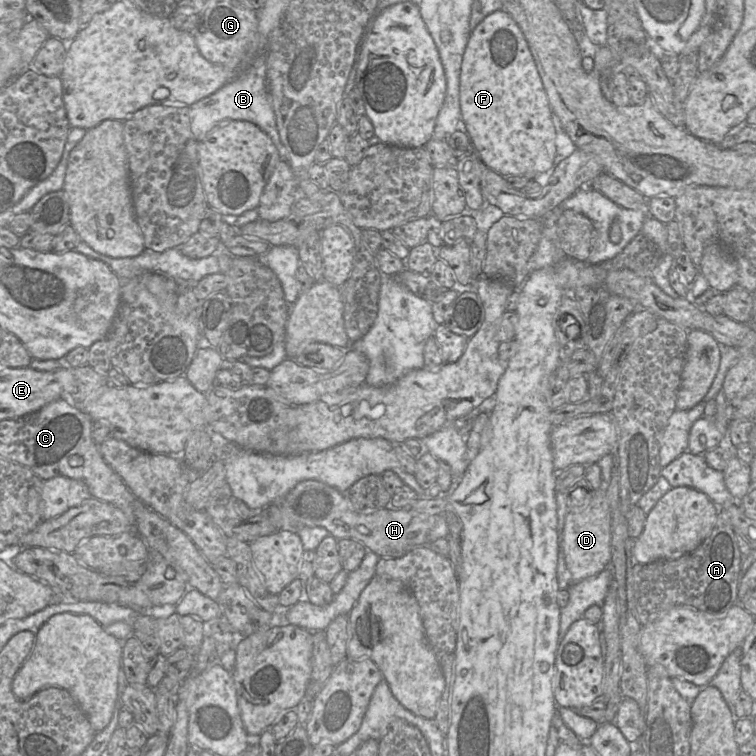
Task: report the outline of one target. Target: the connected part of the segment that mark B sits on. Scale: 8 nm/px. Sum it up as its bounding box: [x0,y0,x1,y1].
[189,54,288,162]

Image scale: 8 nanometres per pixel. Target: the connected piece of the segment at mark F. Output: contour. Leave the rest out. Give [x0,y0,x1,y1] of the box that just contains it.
[460,9,558,180]

